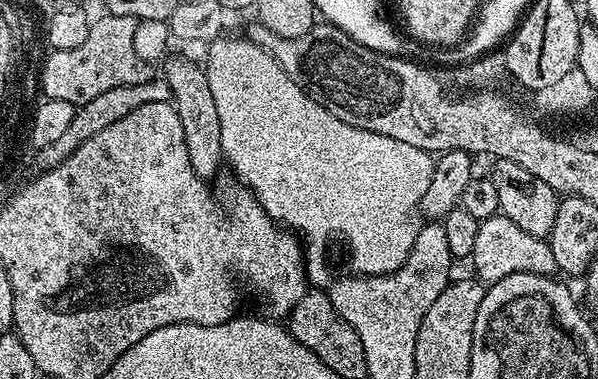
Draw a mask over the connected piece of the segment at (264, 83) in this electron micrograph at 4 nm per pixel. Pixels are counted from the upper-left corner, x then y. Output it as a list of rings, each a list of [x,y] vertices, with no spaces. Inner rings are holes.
[[[222,35],[216,41],[208,42],[209,54],[203,60],[203,68],[207,75],[207,83],[211,83],[211,96],[215,98],[215,107],[219,110],[219,127],[221,128],[221,151],[227,165],[233,168],[232,176],[245,185],[259,199],[259,203],[267,211],[267,215],[278,225],[288,227],[294,234],[303,238],[303,252],[305,254],[305,271],[314,286],[325,287],[330,284],[329,265],[325,262],[325,248],[328,247],[328,237],[345,237],[349,244],[349,257],[358,274],[374,277],[380,273],[394,273],[407,259],[417,238],[418,226],[413,225],[412,209],[420,206],[427,187],[431,187],[431,175],[435,164],[430,154],[423,152],[419,147],[411,147],[411,143],[399,143],[399,139],[391,139],[387,135],[379,135],[371,131],[363,131],[359,127],[351,127],[343,123],[343,119],[335,119],[331,111],[327,111],[316,101],[311,99],[303,90],[289,78],[287,71],[275,63],[275,59],[267,51],[255,47],[247,39],[241,41],[237,37]]]

